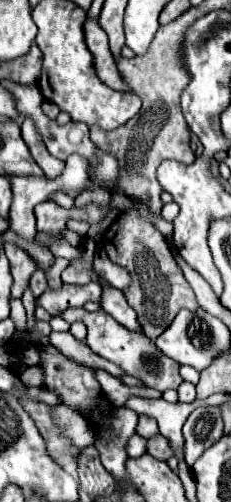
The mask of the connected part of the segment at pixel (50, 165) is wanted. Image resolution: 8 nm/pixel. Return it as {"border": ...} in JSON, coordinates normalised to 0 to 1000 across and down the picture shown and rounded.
{"border":[[[108,237],[91,245],[91,265],[100,265],[100,281],[117,285],[117,293],[126,293],[134,309],[143,309],[143,317],[152,317],[152,325],[186,337],[186,345],[203,353],[247,353],[273,341],[281,321],[238,317],[229,309],[212,309],[212,301],[195,297],[177,273],[152,265],[152,253],[134,249],[134,237]]]}

